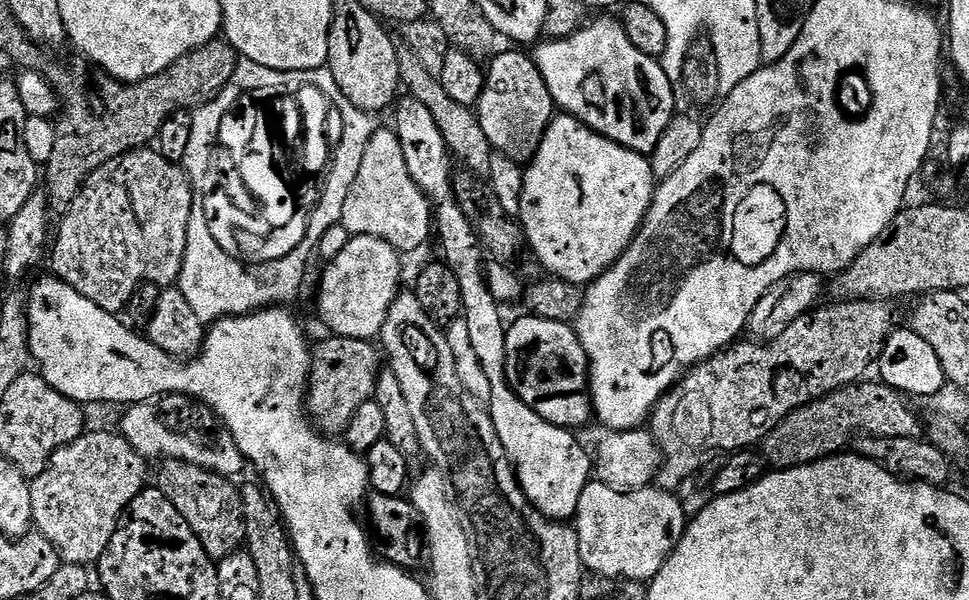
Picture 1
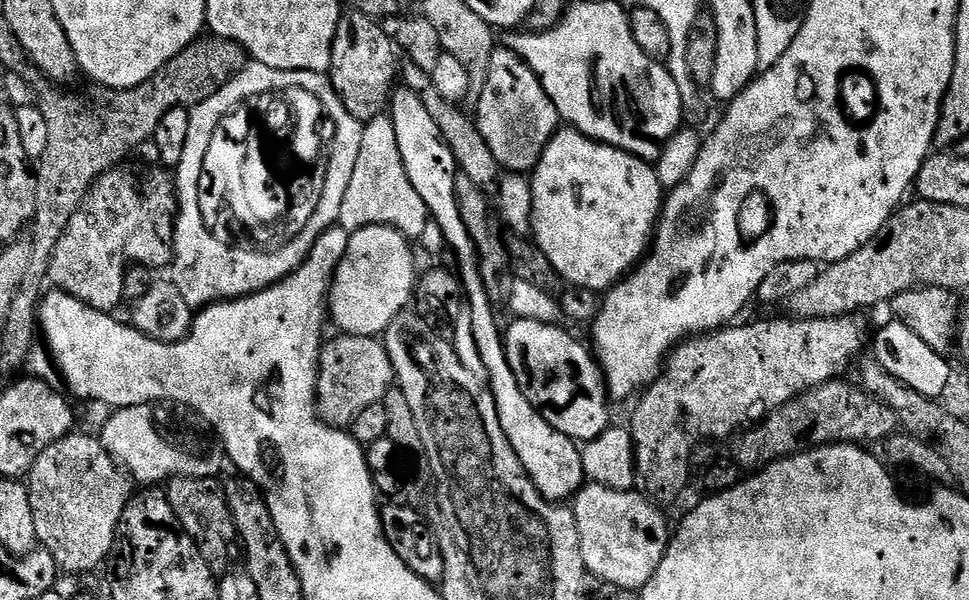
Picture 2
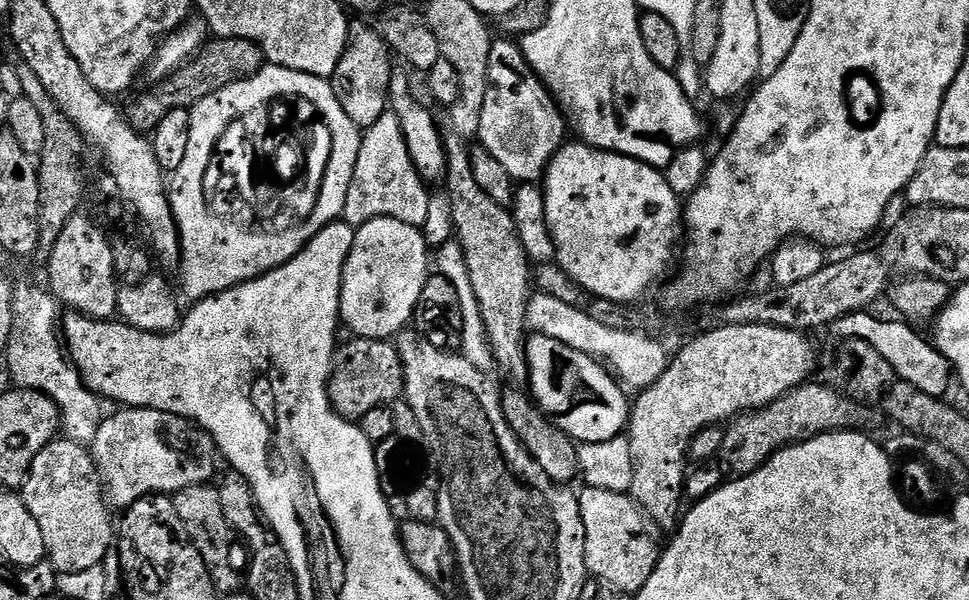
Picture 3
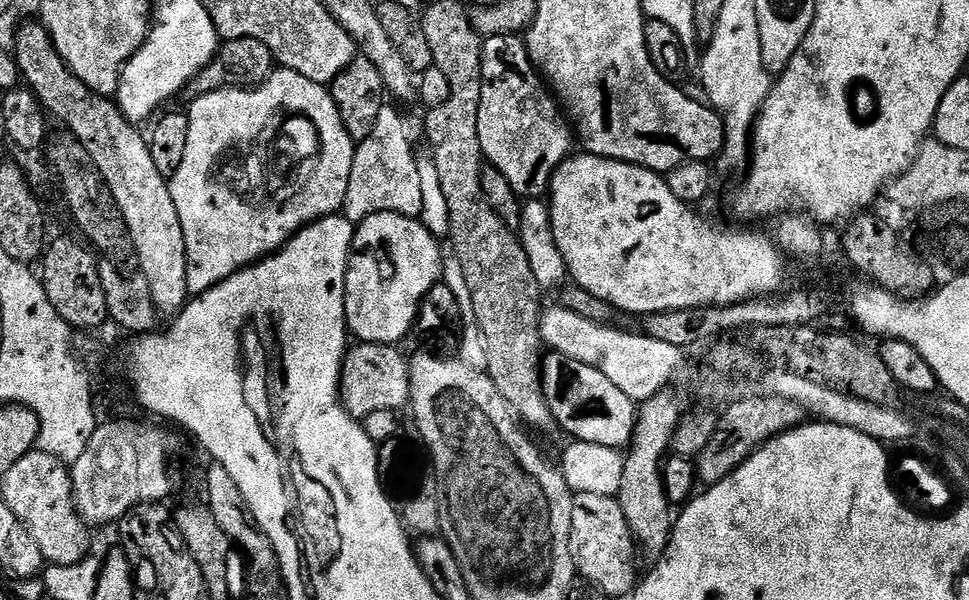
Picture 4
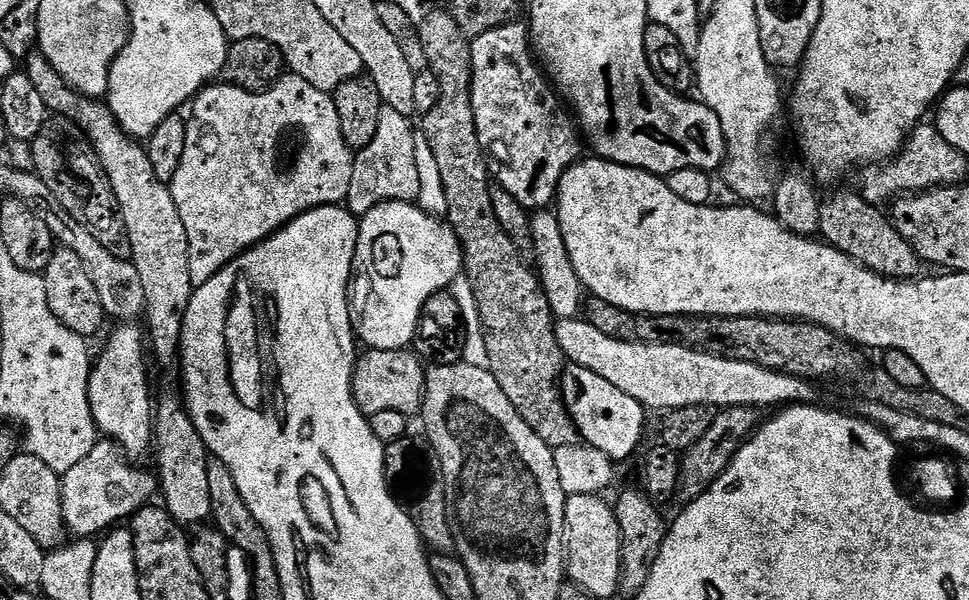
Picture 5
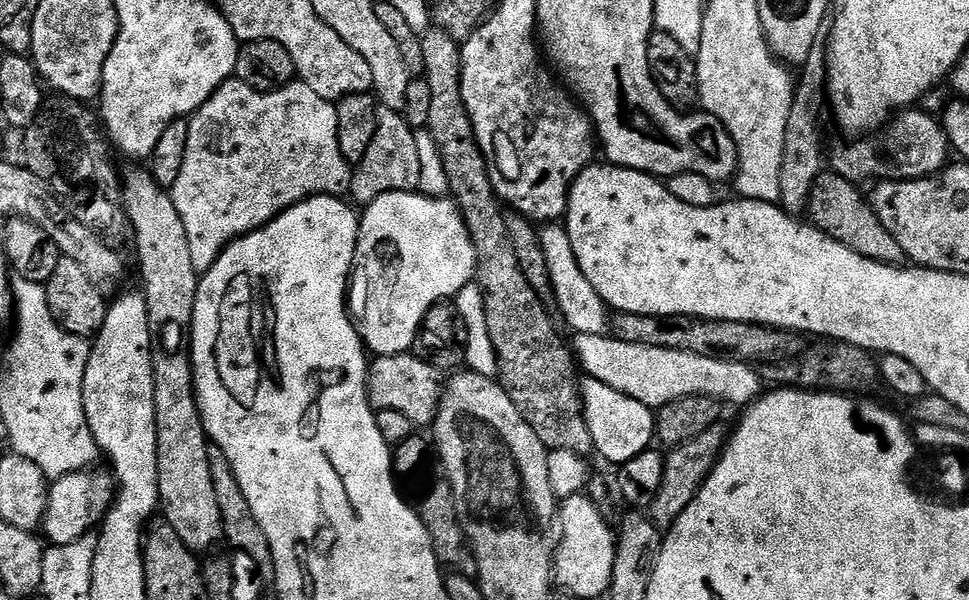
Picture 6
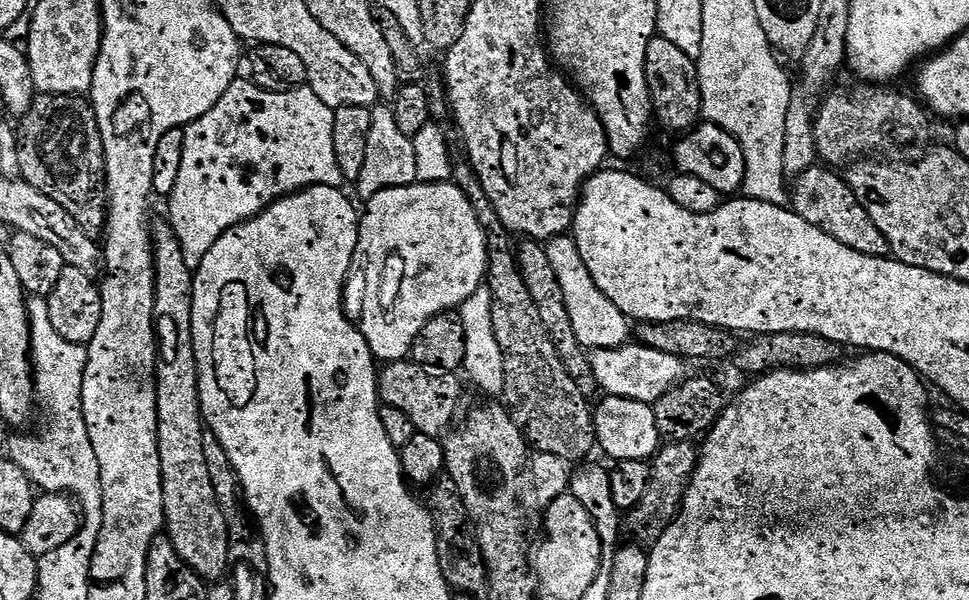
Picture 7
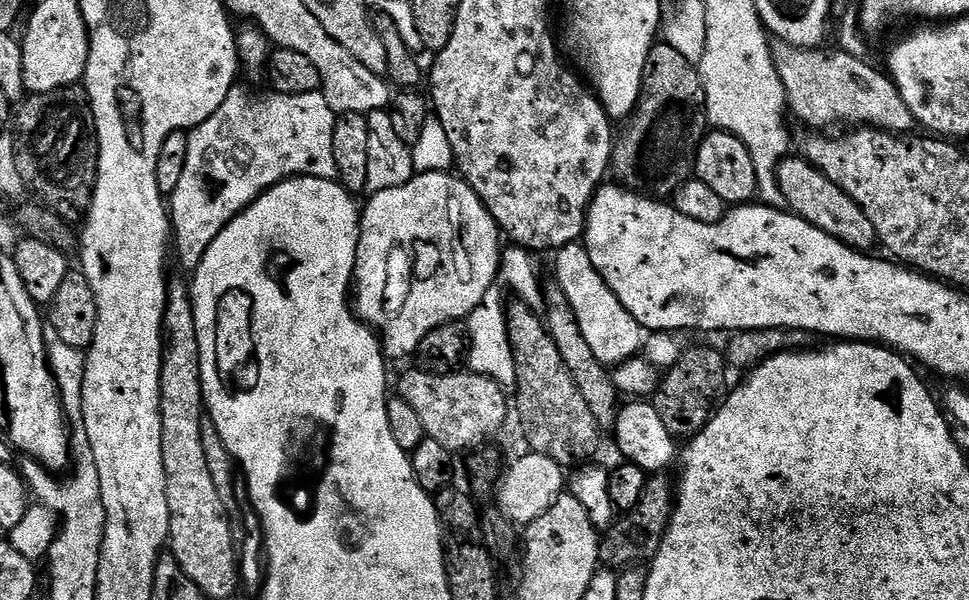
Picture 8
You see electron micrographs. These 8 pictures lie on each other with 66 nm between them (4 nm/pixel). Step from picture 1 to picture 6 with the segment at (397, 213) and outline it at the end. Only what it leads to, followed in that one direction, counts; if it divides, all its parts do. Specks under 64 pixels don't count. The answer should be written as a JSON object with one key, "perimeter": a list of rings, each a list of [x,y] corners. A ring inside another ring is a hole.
{"perimeter":[[[383,106],[378,107],[378,130],[374,134],[374,142],[370,142],[366,158],[362,158],[362,162],[355,165],[352,174],[350,196],[357,205],[370,205],[382,194],[415,192],[419,189],[421,163],[418,162],[415,136],[415,131],[401,113]]]}

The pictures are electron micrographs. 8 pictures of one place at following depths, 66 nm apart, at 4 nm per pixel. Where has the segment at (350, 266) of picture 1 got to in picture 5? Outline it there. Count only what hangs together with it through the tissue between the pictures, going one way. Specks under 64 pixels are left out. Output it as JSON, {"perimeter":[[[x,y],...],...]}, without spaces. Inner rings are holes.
{"perimeter":[[[386,202],[370,210],[360,220],[360,233],[356,243],[355,275],[364,283],[364,305],[354,316],[354,332],[365,349],[407,349],[418,336],[420,315],[426,302],[438,291],[451,289],[464,267],[460,243],[447,223],[426,213],[415,203]]]}

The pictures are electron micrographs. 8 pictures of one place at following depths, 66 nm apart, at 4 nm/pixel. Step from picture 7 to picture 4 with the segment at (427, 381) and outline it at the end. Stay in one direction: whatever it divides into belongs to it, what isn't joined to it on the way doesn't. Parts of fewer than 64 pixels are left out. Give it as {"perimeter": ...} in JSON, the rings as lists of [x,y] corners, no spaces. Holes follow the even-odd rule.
{"perimeter":[[[356,342],[344,354],[340,371],[340,400],[347,412],[362,418],[373,410],[403,410],[409,407],[412,390],[408,373],[409,357],[391,344]]]}

